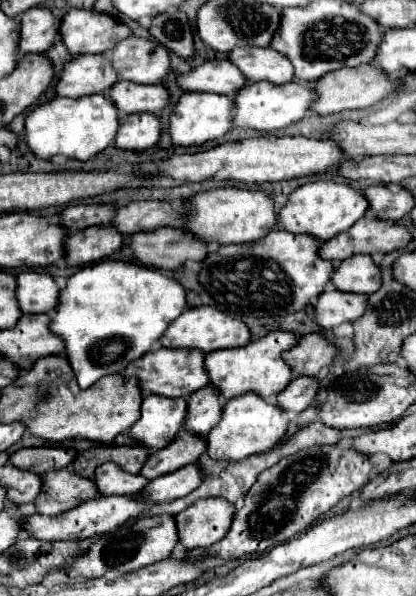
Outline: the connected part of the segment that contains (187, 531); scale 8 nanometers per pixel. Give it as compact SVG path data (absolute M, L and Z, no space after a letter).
M204 498L176 516L178 536L184 548L202 548L220 542L230 530L234 504L224 498Z

